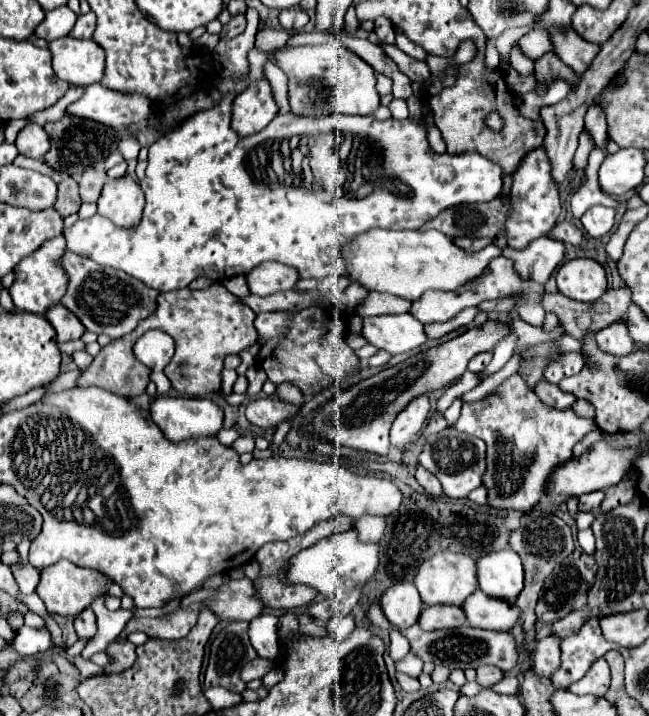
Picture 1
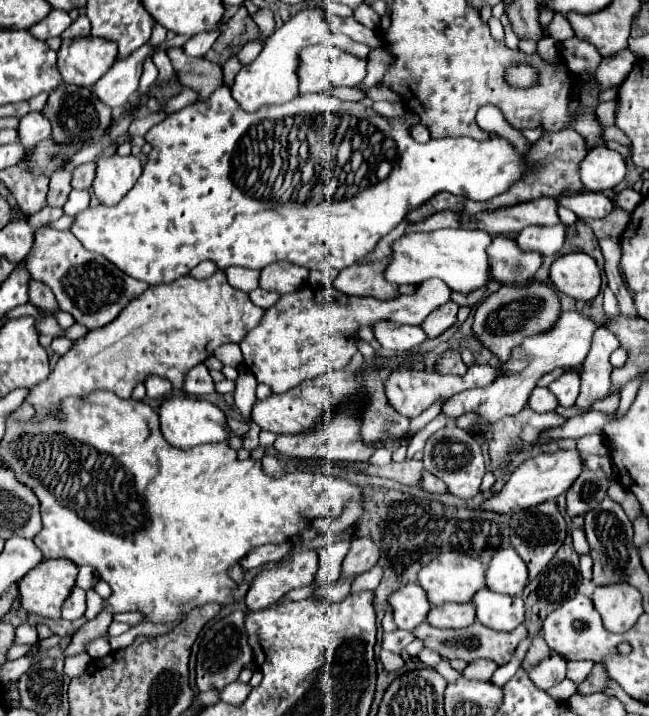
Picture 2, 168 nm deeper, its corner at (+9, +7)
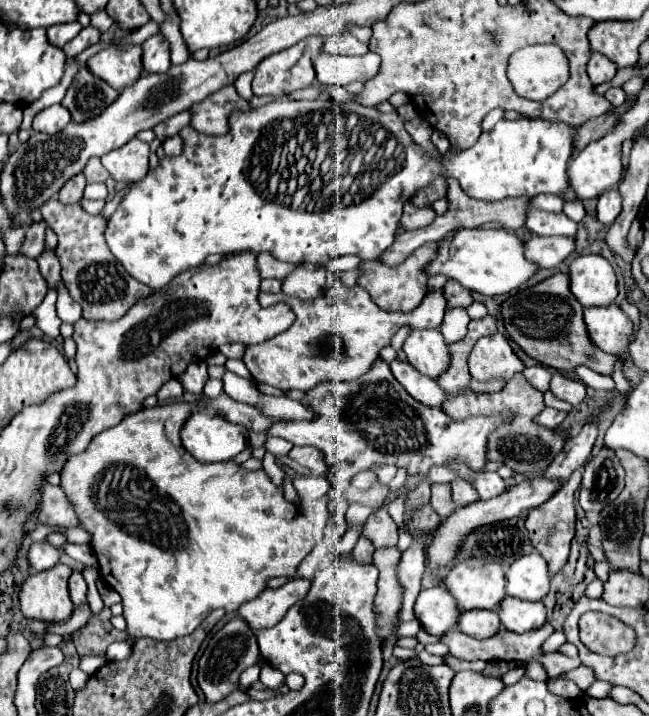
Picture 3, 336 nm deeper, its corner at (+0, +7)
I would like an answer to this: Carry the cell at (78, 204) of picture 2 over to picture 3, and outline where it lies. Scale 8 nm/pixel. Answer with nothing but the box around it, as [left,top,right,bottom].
[84,183,108,201]

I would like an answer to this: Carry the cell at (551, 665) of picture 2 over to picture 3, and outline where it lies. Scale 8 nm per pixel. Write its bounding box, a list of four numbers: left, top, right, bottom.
[548,675,582,699]

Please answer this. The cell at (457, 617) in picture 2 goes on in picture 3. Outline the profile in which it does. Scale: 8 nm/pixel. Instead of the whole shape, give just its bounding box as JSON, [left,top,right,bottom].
[458,611,500,639]

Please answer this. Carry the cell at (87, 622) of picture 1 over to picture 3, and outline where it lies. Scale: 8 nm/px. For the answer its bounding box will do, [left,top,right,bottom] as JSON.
[70,573,88,607]

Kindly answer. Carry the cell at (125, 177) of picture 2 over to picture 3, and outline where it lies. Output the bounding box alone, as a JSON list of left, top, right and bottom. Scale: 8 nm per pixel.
[100,139,150,183]

